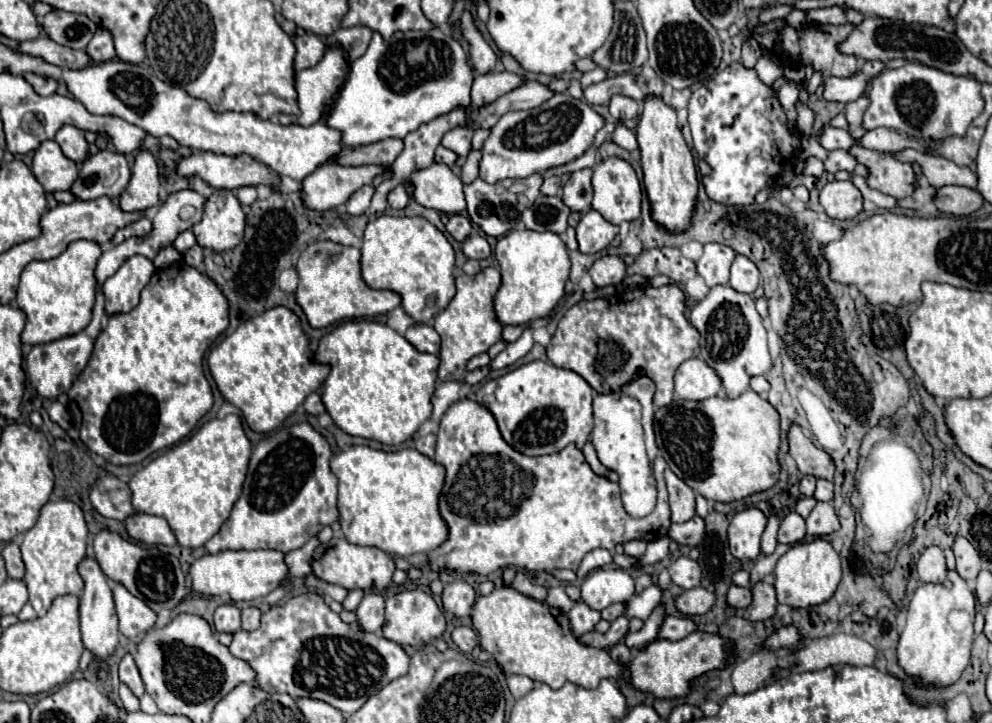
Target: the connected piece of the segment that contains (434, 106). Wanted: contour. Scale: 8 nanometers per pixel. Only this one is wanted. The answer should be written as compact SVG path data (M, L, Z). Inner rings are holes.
M438 27L430 31L400 31L394 33L390 43L386 43L380 33L374 33L366 53L350 63L348 77L338 91L326 123L342 133L342 143L346 147L360 147L388 137L406 137L406 133L412 129L418 129L422 123L450 113L452 109L470 109L470 89L474 75L476 73L472 73L472 65L468 65L468 55L462 45Z

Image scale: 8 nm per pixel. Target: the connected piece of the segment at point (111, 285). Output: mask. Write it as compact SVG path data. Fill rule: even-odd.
M134 255L106 279L102 285L106 297L106 313L128 313L138 305L140 291L156 271L154 263L144 255Z

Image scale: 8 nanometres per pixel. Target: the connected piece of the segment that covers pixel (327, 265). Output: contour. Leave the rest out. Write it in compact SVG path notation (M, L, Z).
M314 241L298 257L296 269L298 269L298 277L300 277L298 289L296 289L296 303L302 307L306 319L312 327L328 327L328 325L334 325L334 323L340 323L346 319L384 315L400 305L400 297L394 291L376 291L364 283L364 279L360 275L360 249L356 249L356 247L344 247L334 241Z

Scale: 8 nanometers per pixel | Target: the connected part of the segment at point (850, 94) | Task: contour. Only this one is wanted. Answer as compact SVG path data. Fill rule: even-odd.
M868 61L862 65L862 69L846 79L840 77L826 77L824 79L824 99L826 101L840 101L840 103L850 103L858 99L866 91L866 83L878 75L886 63L882 61Z

